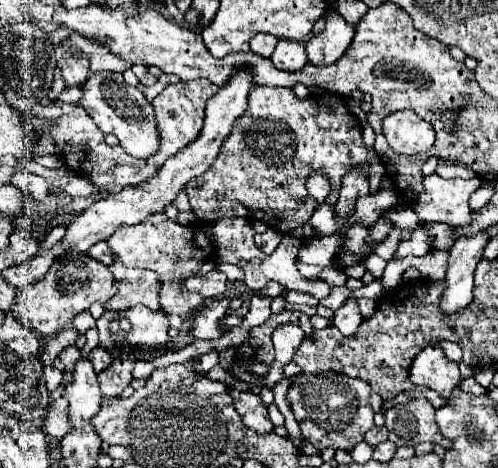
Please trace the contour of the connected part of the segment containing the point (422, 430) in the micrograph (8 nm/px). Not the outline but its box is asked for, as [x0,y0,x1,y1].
[386,400,450,448]

